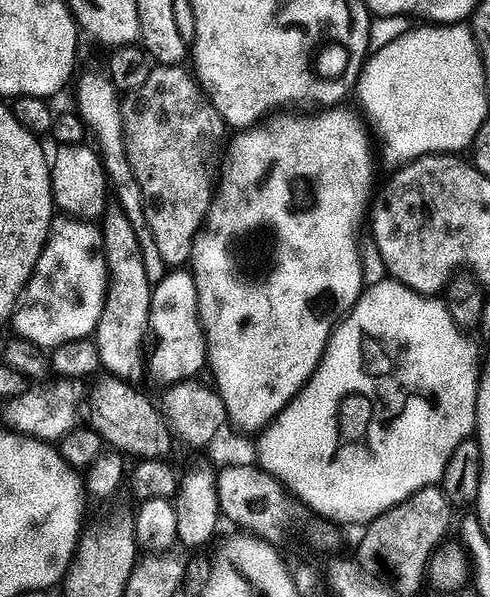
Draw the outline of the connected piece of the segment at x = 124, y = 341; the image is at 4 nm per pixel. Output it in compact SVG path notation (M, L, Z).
M113 203L106 208L103 232L109 280L105 312L96 329L95 340L104 372L137 383L140 382L141 373L143 377L141 340L144 339L145 333L147 337L149 329L149 308L153 306L154 286L148 281L139 235L136 234L135 227L121 204Z

